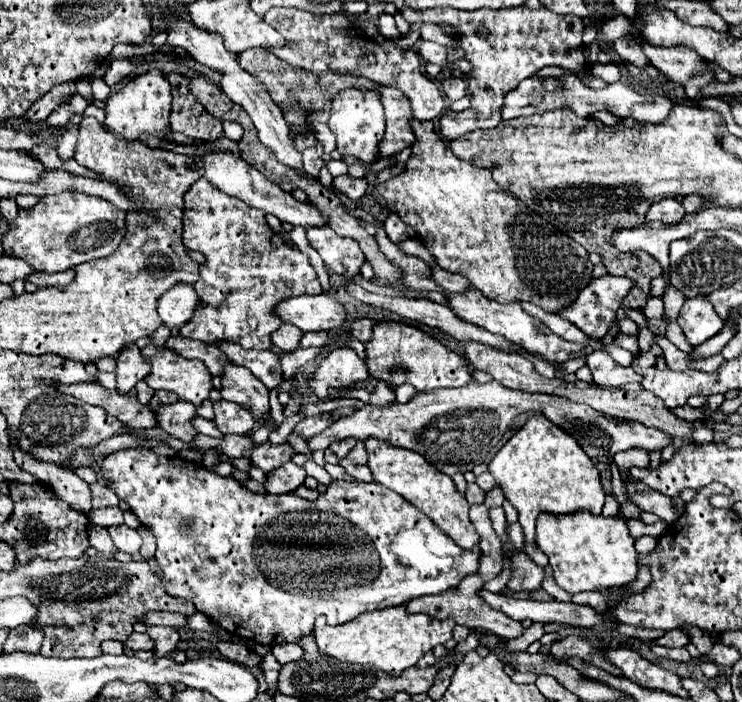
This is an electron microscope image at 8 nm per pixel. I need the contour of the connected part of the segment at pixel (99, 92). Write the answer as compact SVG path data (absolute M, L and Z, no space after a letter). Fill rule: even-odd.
M92 76L92 78L90 78L90 86L92 86L92 94L94 94L96 100L104 100L104 98L108 98L108 94L110 94L110 86L104 82L102 76Z

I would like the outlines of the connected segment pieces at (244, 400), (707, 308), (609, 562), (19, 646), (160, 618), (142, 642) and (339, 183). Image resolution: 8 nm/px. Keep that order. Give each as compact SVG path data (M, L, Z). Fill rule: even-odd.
M232 362L226 364L226 372L222 376L222 398L240 404L254 416L254 420L272 426L268 388L248 368Z
M704 296L686 298L678 314L678 324L686 334L688 342L694 346L706 342L708 338L718 334L724 326L722 318L714 312L714 306Z
M574 512L574 516L550 516L544 514L536 522L536 544L548 556L554 568L556 584L568 594L584 590L606 592L620 588L636 580L638 554L634 550L634 538L628 532L626 522L620 516L594 516L590 512Z
M26 626L26 628L14 628L8 634L8 640L4 644L4 652L24 650L30 654L38 654L42 646L44 632L40 626Z
M146 612L146 616L142 616L138 622L146 624L146 626L154 626L154 624L162 624L162 626L186 626L186 616L184 614L176 614L176 612Z
M132 632L130 634L130 638L126 640L126 644L124 644L126 648L130 648L130 650L154 650L154 642L152 642L152 638L148 636L148 634L140 634L140 632Z
M338 176L338 178L334 178L334 188L356 202L366 194L368 180L366 178L356 180L356 178L350 178L350 176Z

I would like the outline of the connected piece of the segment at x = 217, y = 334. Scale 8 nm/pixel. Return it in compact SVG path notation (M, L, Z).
M200 178L192 184L184 194L184 232L182 242L190 250L198 250L206 256L206 264L200 266L200 280L194 284L198 292L200 304L194 312L194 320L180 328L182 338L200 340L204 344L218 344L218 342L236 342L242 348L250 350L268 350L272 346L270 334L282 324L278 316L274 316L274 306L286 298L302 296L302 294L320 294L320 282L316 270L312 268L306 254L302 254L296 246L284 242L284 238L264 222L264 212L256 208L248 208L238 204L238 200L226 196L206 178Z

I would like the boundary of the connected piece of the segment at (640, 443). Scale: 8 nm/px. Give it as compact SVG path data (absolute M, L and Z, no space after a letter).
M492 380L488 384L470 382L462 388L418 392L410 398L410 402L396 404L392 408L364 406L352 416L342 418L334 426L312 436L308 440L308 446L312 452L316 452L326 450L332 442L340 442L346 438L378 438L382 442L388 442L390 446L418 452L440 472L454 476L456 472L466 472L462 470L462 466L466 464L488 464L506 432L512 430L514 418L522 414L546 416L552 424L568 432L590 458L610 458L616 452L630 448L662 450L664 446L672 444L672 438L658 428L646 428L644 424L634 424L634 420L610 418L586 404L576 404L568 398L510 390Z

